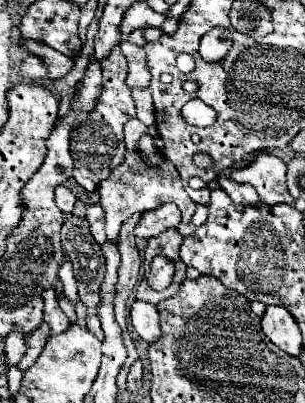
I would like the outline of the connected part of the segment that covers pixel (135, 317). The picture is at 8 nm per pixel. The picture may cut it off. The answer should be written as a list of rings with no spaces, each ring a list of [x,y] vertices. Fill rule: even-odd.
[[[134,301],[130,307],[130,321],[134,325],[134,331],[144,339],[146,343],[154,343],[160,339],[160,321],[158,321],[158,311],[150,303]]]

